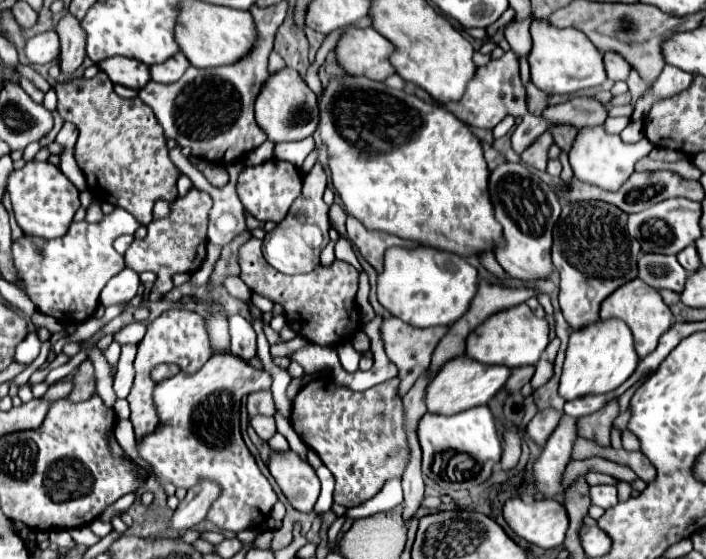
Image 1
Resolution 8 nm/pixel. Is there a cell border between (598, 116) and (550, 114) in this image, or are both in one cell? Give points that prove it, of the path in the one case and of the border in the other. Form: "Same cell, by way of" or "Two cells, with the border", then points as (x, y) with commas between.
Same cell, by way of (574, 113)

